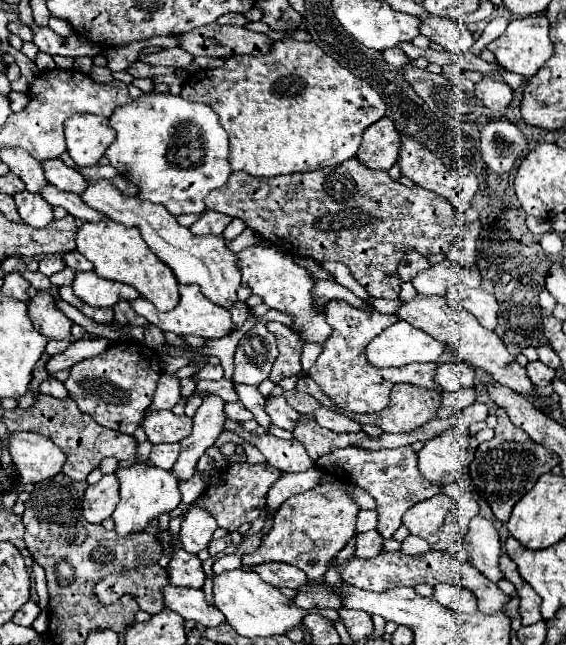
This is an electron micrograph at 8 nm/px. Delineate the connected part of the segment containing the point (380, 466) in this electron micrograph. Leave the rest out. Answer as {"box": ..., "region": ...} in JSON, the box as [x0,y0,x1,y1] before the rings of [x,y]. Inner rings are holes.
{"box":[316,447,440,541],"region":[[[344,447],[344,449],[336,449],[334,453],[322,455],[316,461],[316,467],[338,477],[344,483],[352,483],[366,489],[374,497],[376,513],[378,513],[376,531],[382,535],[384,541],[390,539],[394,531],[402,525],[402,515],[408,507],[440,493],[438,485],[432,485],[430,481],[420,477],[416,467],[416,453],[412,451],[412,447],[378,449],[378,451],[362,449],[362,447]]]}

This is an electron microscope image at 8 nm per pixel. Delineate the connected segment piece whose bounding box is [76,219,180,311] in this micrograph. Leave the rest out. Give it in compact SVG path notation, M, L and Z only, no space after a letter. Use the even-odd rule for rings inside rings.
M100 221L100 223L84 223L76 235L76 249L94 265L94 271L102 279L120 281L132 285L144 299L154 303L160 311L172 311L178 301L178 281L168 265L164 265L140 237L136 227L124 227L116 221Z

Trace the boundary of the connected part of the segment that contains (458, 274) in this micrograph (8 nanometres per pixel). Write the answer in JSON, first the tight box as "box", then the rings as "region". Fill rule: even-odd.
{"box":[412,261,482,297],"region":[[[442,261],[412,279],[412,285],[416,287],[416,291],[426,297],[430,295],[444,297],[446,289],[456,283],[464,283],[468,287],[480,287],[482,277],[478,267],[462,269],[460,265],[450,265],[450,261]]]}

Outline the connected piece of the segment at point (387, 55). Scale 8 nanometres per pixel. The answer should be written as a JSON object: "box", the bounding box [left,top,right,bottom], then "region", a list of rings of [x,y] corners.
{"box":[382,47,410,67],"region":[[[398,47],[386,49],[386,51],[382,51],[382,55],[384,55],[384,59],[386,59],[390,65],[394,65],[394,67],[400,67],[400,65],[404,65],[404,63],[410,61],[410,59],[402,53],[402,49],[398,49]]]}

